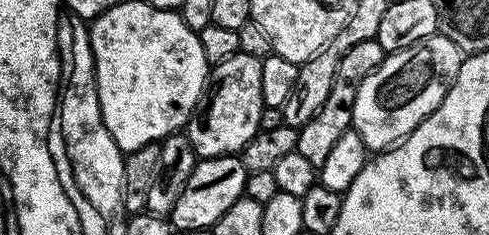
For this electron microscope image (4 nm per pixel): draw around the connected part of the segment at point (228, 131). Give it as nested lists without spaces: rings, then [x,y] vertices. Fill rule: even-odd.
[[[239,53],[211,67],[204,95],[188,117],[186,133],[197,159],[239,155],[260,130],[265,104],[262,100],[262,61]]]

